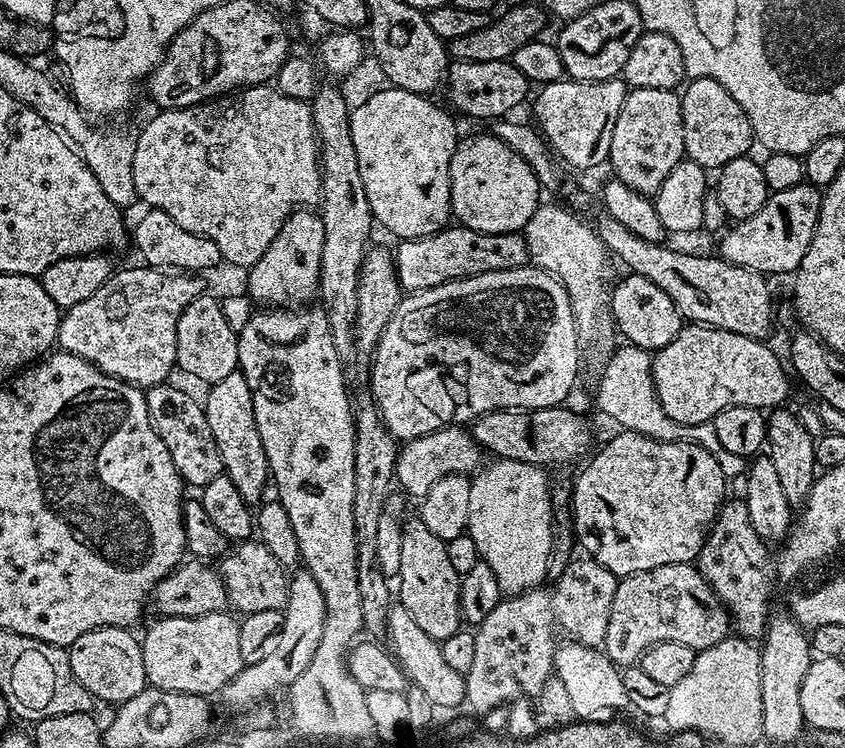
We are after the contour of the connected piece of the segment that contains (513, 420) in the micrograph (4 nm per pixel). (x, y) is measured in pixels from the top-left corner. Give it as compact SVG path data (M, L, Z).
M568 406L494 410L472 421L470 431L485 453L493 452L491 455L501 460L517 460L537 466L568 464L579 456L587 457L594 448L591 426Z

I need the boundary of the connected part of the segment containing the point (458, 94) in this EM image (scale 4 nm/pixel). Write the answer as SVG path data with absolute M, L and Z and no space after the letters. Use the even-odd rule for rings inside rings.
M491 60L490 62L455 61L449 67L446 79L448 96L452 99L451 107L464 116L473 116L476 120L495 121L507 117L528 96L530 85L528 79L508 60Z

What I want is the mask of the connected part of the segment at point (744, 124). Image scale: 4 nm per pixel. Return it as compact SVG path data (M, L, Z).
M710 78L689 79L683 85L680 105L684 155L687 159L698 162L705 170L719 170L726 162L753 151L754 137L750 118L746 118L742 106L738 106L728 91L718 86L718 82Z

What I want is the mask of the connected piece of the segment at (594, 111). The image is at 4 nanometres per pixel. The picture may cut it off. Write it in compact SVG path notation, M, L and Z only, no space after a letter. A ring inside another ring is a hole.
M565 78L550 82L537 91L540 93L536 96L535 123L552 152L565 165L568 163L572 168L592 168L596 159L607 161L614 122L618 122L618 114L629 91L628 85L620 78L604 81Z

